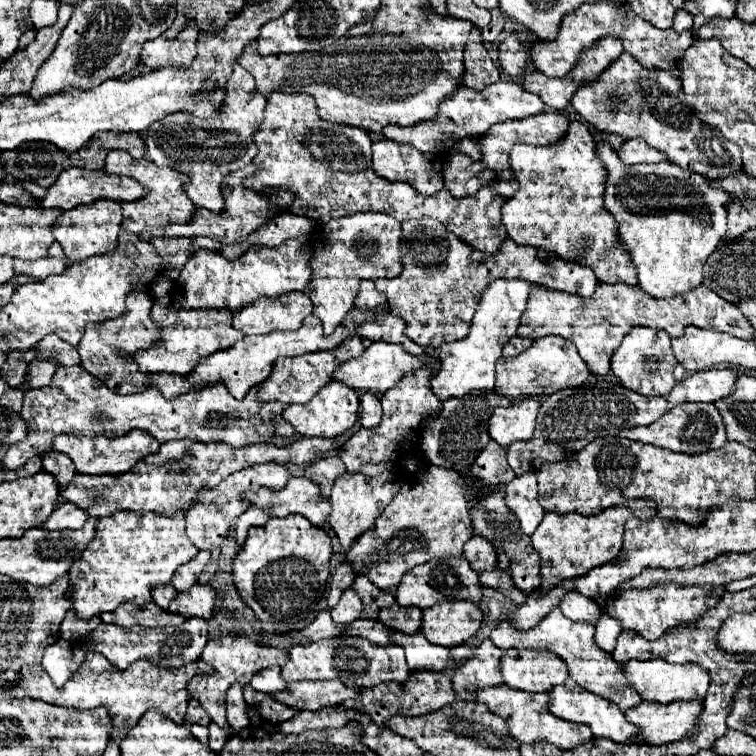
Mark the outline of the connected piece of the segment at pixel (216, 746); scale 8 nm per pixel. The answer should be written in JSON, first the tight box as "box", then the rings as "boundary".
{"box":[210,722,230,752],"boundary":[[[210,722],[210,750],[214,750],[214,752],[220,752],[222,750],[222,746],[224,746],[224,742],[228,740],[228,736],[230,736],[230,726],[228,728],[220,728],[216,722]]]}

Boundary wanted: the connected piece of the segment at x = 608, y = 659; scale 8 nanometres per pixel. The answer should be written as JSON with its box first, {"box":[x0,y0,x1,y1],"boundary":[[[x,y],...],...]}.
{"box":[490,610,642,712],"boundary":[[[552,610],[550,614],[546,614],[534,628],[530,630],[516,630],[510,622],[510,618],[500,620],[498,626],[492,630],[490,640],[506,650],[506,648],[534,648],[534,650],[550,650],[554,654],[558,654],[562,660],[566,660],[570,676],[586,690],[604,696],[608,700],[612,700],[614,704],[618,704],[618,708],[622,712],[626,712],[628,708],[634,708],[642,702],[640,694],[634,692],[634,688],[628,684],[622,666],[618,666],[612,656],[608,652],[604,652],[602,648],[598,648],[598,644],[594,642],[594,624],[582,622],[582,624],[572,624],[560,610]]]}

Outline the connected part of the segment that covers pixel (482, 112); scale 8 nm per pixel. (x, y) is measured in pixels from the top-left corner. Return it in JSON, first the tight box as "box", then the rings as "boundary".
{"box":[382,80,544,154],"boundary":[[[500,80],[492,86],[486,86],[480,92],[462,86],[458,88],[458,92],[454,92],[454,96],[450,96],[450,100],[446,100],[446,104],[442,104],[442,112],[438,112],[434,120],[424,120],[422,124],[414,124],[414,128],[384,128],[382,134],[388,140],[400,144],[414,144],[420,152],[444,154],[446,148],[450,148],[460,138],[480,136],[490,126],[502,120],[520,120],[540,112],[544,112],[544,102],[538,96],[530,94],[512,80]]]}

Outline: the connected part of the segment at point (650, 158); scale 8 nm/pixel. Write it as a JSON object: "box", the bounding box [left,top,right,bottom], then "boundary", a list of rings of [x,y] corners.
{"box":[618,138,666,166],"boundary":[[[632,138],[632,140],[622,142],[622,146],[618,150],[618,158],[626,166],[632,166],[632,164],[642,164],[642,162],[660,162],[666,156],[662,156],[660,152],[654,152],[644,140]]]}

